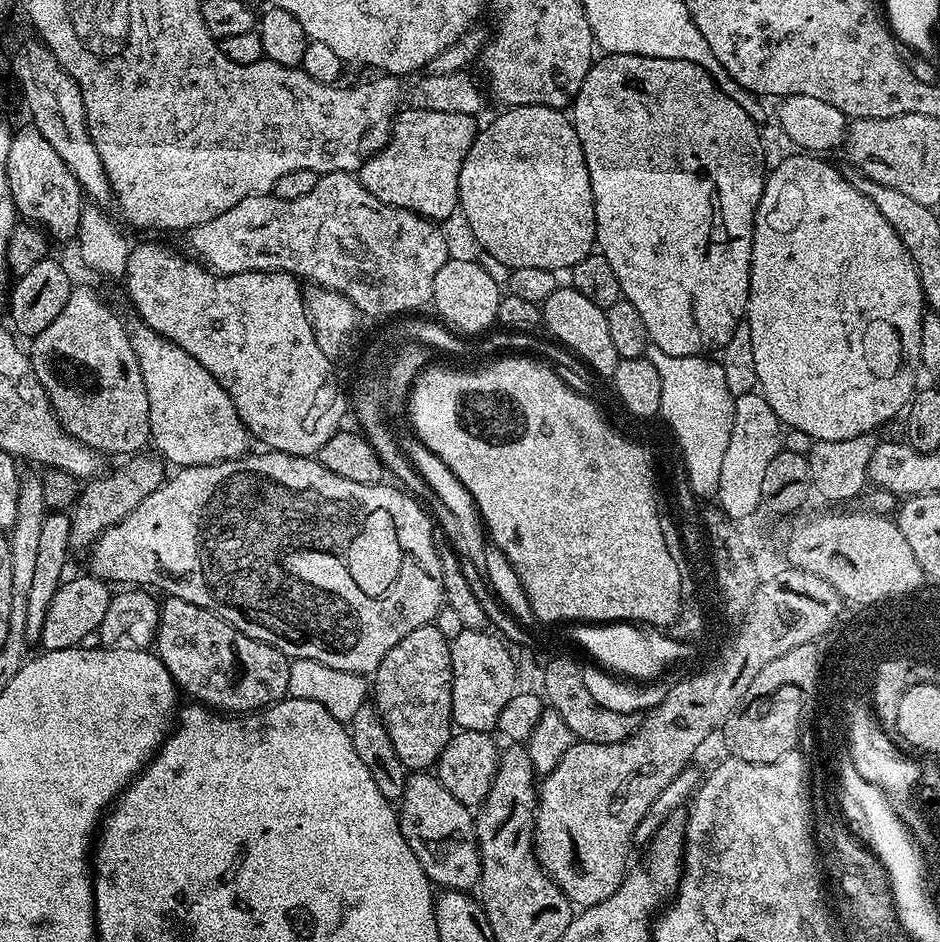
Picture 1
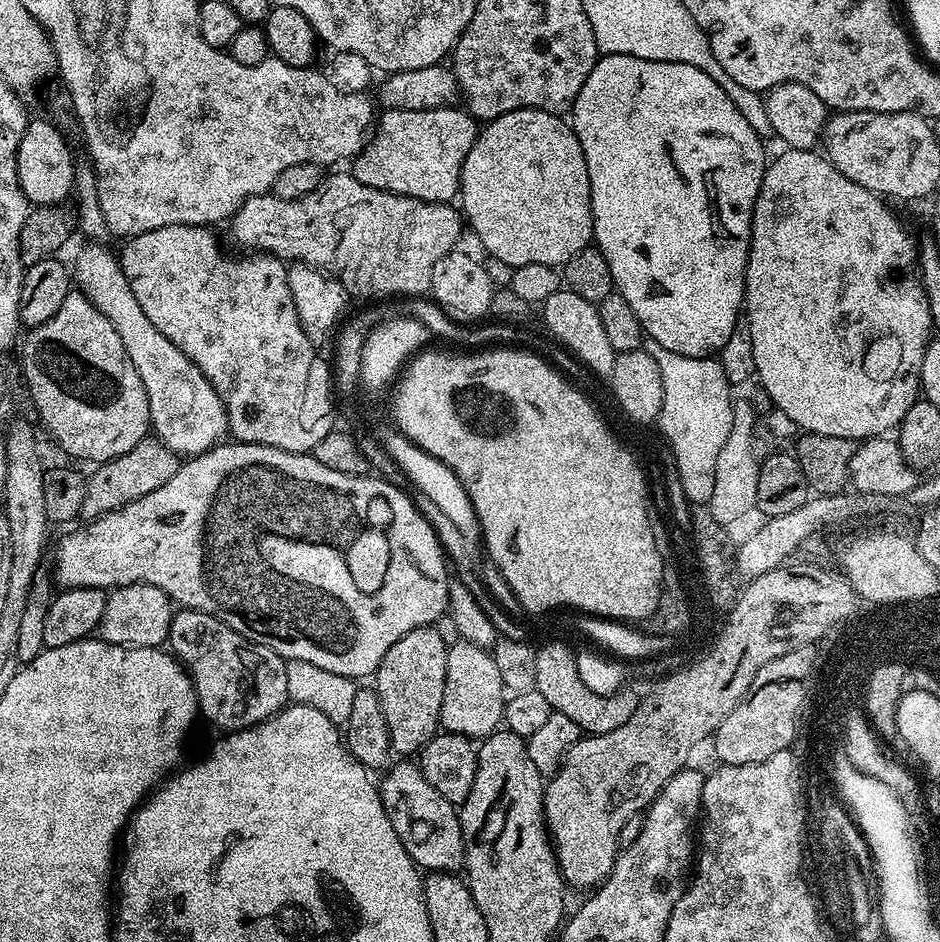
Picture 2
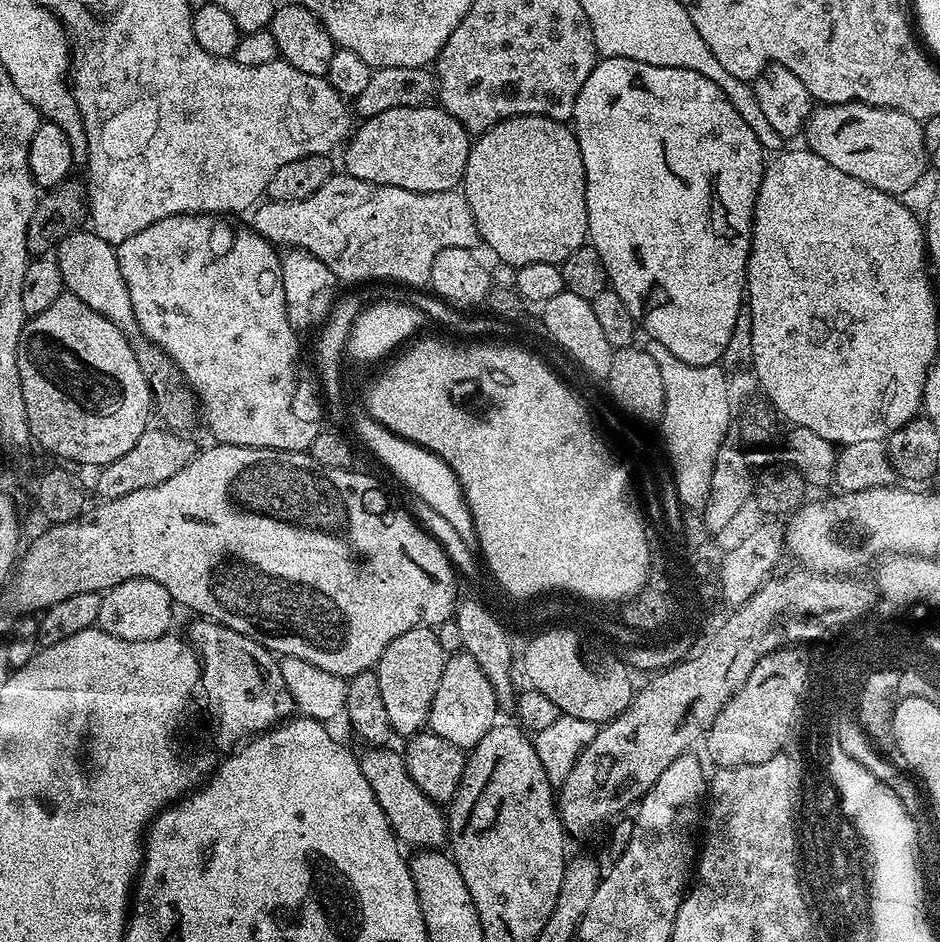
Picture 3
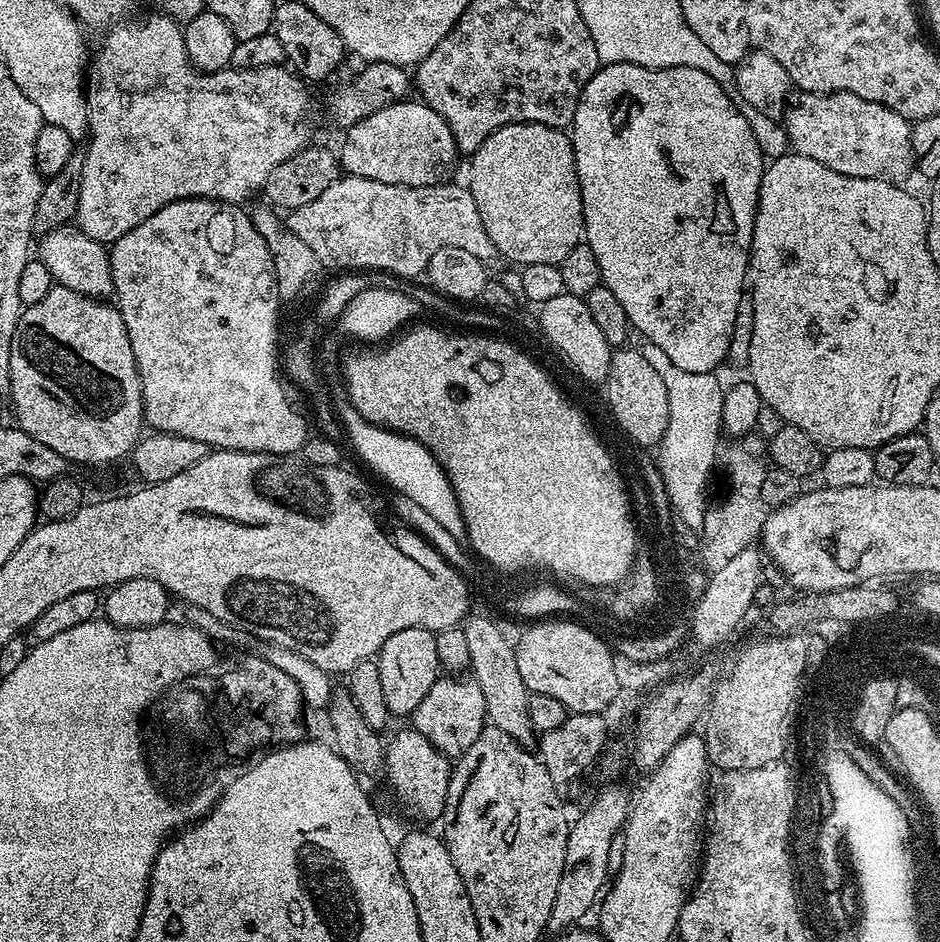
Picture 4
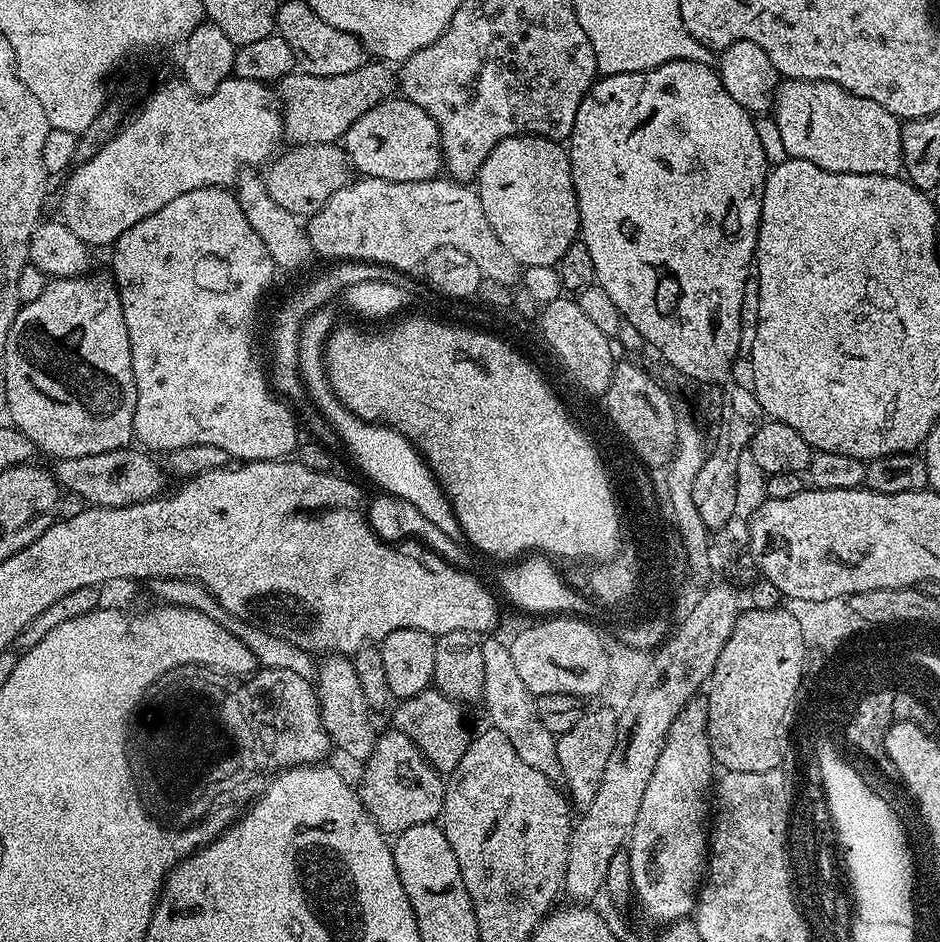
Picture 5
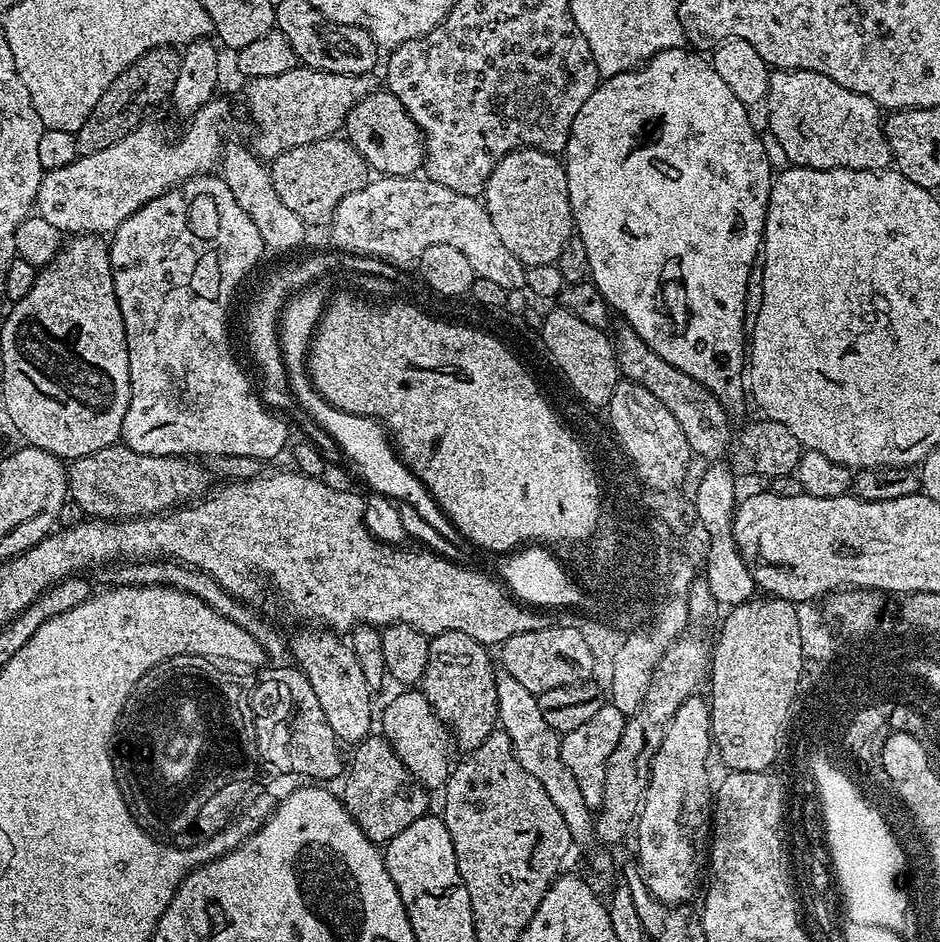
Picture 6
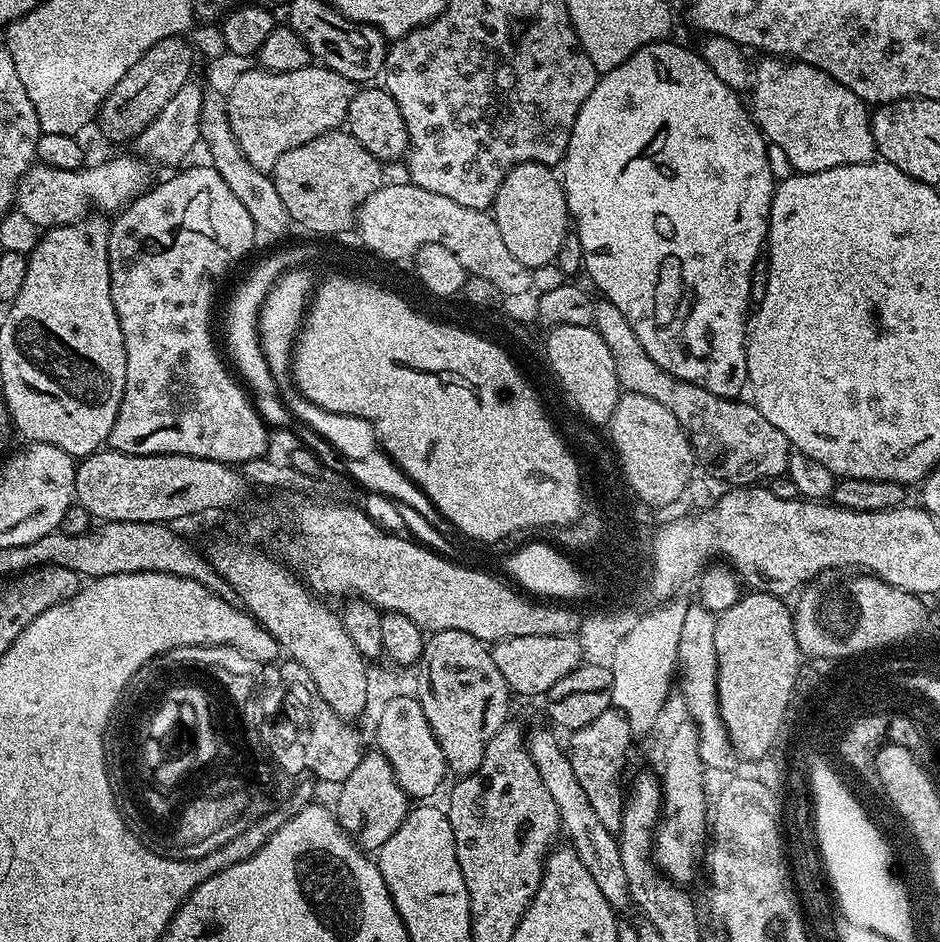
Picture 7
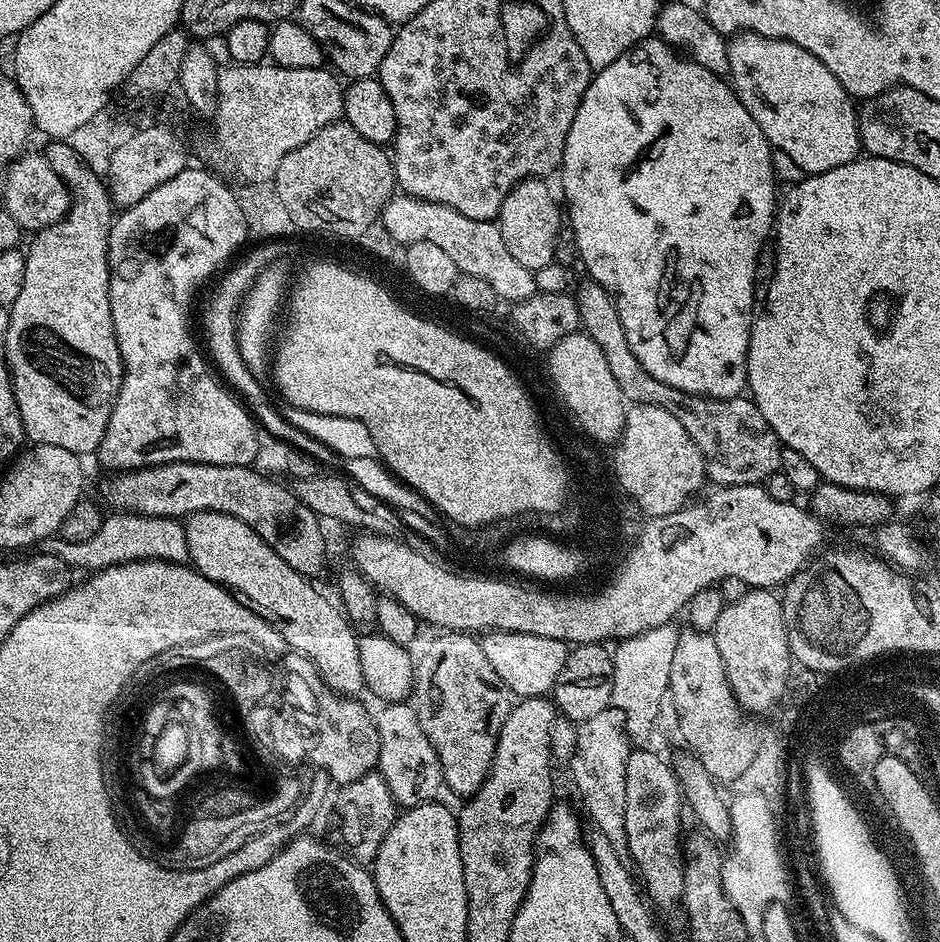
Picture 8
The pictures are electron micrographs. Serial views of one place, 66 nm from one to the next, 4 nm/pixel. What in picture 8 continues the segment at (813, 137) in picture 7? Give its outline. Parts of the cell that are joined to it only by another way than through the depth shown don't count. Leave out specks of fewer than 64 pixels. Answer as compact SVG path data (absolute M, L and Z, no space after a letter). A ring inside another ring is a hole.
M737 32L727 43L731 86L773 148L786 150L805 174L846 166L861 155L857 105L810 50L753 32Z

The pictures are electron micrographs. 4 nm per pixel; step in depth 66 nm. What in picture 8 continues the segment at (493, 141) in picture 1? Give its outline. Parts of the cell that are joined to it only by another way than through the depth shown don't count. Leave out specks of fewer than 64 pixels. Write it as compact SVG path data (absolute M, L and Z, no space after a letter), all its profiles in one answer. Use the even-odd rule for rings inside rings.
M540 178L521 180L506 194L498 217L500 233L506 242L506 250L514 254L514 259L522 266L538 269L553 263L555 258L555 239L562 227L562 208L556 205L550 189Z

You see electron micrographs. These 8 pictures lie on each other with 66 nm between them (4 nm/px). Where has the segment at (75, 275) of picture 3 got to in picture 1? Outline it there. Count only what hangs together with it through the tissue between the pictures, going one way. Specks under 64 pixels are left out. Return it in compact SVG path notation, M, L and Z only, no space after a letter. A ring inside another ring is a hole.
M136 318L133 321L133 324L130 324L128 337L130 338L130 344L134 346L134 354L138 358L138 366L142 370L142 382L146 382L146 398L150 402L150 440L154 448L156 444L157 449L155 448L155 451L169 465L176 464L172 466L179 466L180 468L193 468L199 464L217 464L223 460L233 460L245 455L249 451L248 444L250 445L248 431L238 414L238 410L234 406L234 402L230 398L230 394L226 394L226 390L216 381L214 374L210 374L210 370L206 370L206 366L202 366L202 362L198 362L198 358L186 354L186 350L182 350L182 346L170 342L165 336L154 331L149 324L145 324L143 320Z

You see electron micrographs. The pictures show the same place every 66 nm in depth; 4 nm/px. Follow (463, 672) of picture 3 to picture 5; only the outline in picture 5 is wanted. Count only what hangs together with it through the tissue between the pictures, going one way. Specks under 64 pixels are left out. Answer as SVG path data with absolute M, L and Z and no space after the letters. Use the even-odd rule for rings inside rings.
M430 686L410 698L399 701L391 709L395 731L406 734L410 742L428 759L428 763L441 774L451 774L462 762L462 754L466 754L470 743L470 731L464 725L464 712L461 701L451 700L435 686Z

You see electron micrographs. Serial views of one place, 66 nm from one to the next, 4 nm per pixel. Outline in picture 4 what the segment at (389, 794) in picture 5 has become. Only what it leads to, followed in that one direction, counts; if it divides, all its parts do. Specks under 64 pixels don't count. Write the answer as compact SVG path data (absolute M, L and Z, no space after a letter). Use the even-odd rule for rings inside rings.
M405 726L392 741L387 741L383 771L388 772L392 779L392 788L397 798L420 820L439 821L443 817L452 766L453 761L441 754L417 728Z

